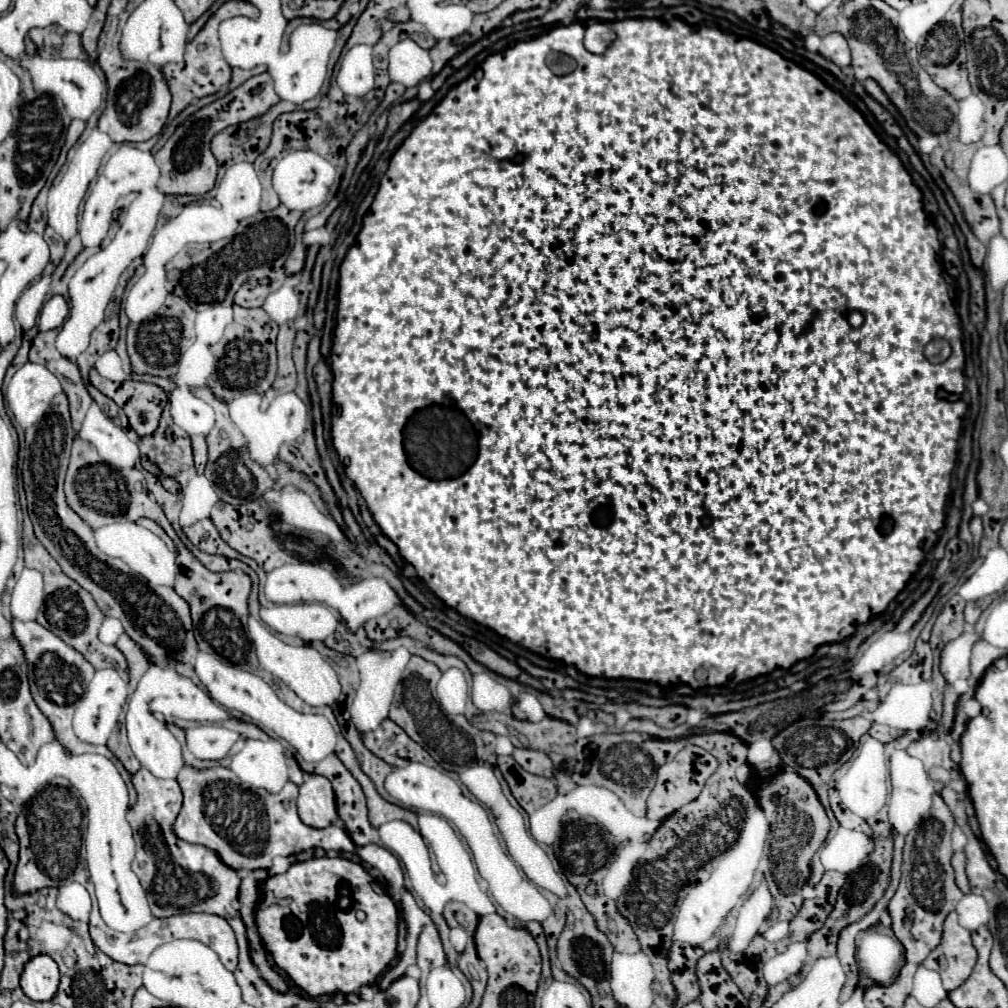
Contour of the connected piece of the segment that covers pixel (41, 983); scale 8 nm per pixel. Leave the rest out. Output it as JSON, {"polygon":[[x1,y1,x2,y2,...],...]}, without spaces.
{"polygon":[[35,955,21,973,21,989,33,1001,49,1001,57,993,59,969,49,955]]}

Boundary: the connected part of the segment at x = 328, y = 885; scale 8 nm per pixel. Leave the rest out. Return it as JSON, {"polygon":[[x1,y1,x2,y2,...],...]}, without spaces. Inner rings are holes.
{"polygon":[[319,857,291,865,283,875,271,875,265,881,265,891,275,897,273,903,265,903,257,909,257,927,261,941,279,969,283,969,295,985,307,991,311,997,335,995,335,993,359,993,363,985,373,985,379,975,397,957,397,907,387,893,375,893,371,887,371,875,355,861,341,857],[363,911,365,921,357,921,355,913]]}

